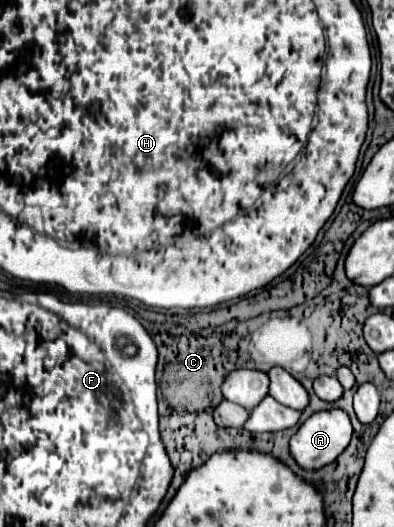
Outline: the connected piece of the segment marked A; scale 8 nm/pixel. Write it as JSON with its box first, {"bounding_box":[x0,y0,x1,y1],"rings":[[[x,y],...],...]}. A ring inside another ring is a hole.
{"bounding_box":[290,408,352,470],"rings":[[[332,408],[332,410],[320,410],[314,412],[290,438],[290,452],[296,458],[296,462],[306,470],[318,470],[330,462],[334,462],[350,444],[352,438],[352,424],[344,410]]]}

